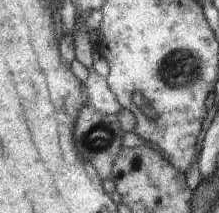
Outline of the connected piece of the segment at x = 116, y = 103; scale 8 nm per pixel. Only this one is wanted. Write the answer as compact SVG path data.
M90 71L90 78L86 83L87 105L95 107L105 115L119 116L123 107L107 79L107 76L104 77L97 71Z

